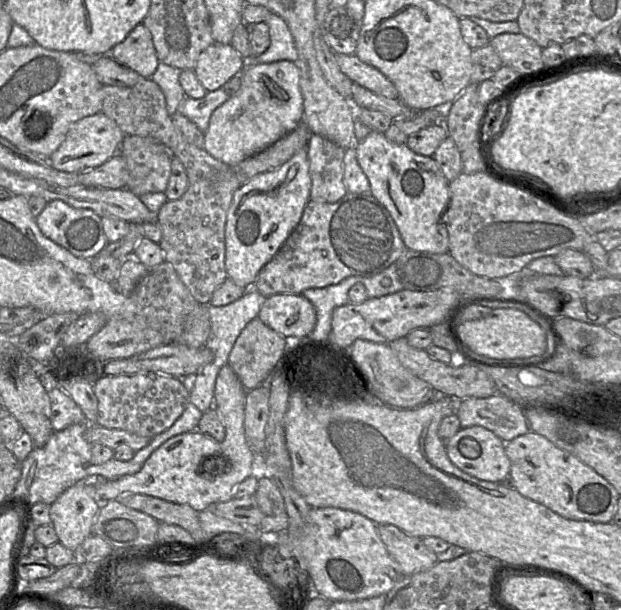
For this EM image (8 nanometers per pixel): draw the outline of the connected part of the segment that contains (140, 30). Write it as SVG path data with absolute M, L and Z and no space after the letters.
M142 23L124 41L114 46L109 56L144 79L149 79L159 64L152 35Z

